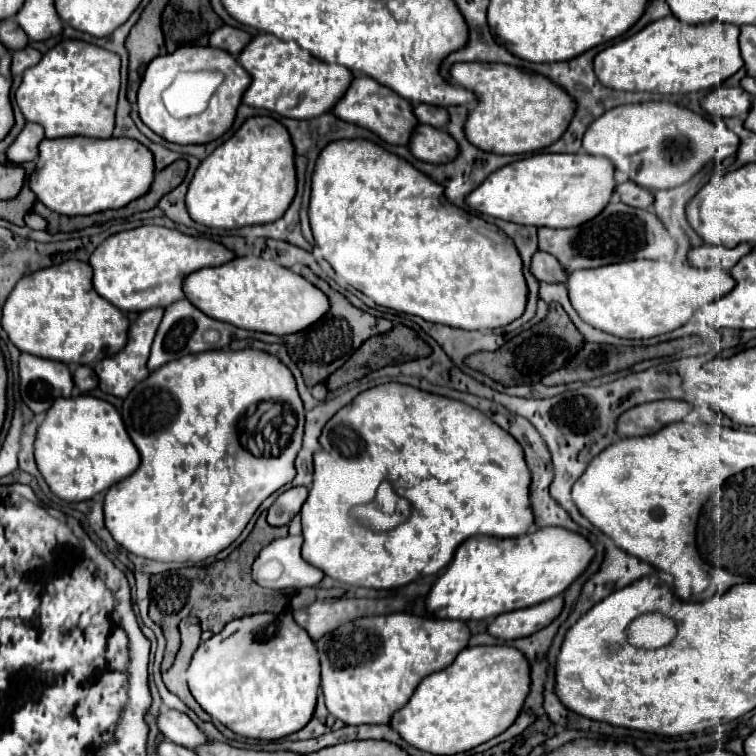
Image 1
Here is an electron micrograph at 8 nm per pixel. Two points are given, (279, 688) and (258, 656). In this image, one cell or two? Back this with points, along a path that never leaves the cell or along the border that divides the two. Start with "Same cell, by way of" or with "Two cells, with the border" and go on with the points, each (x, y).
Same cell, by way of (266, 677)

